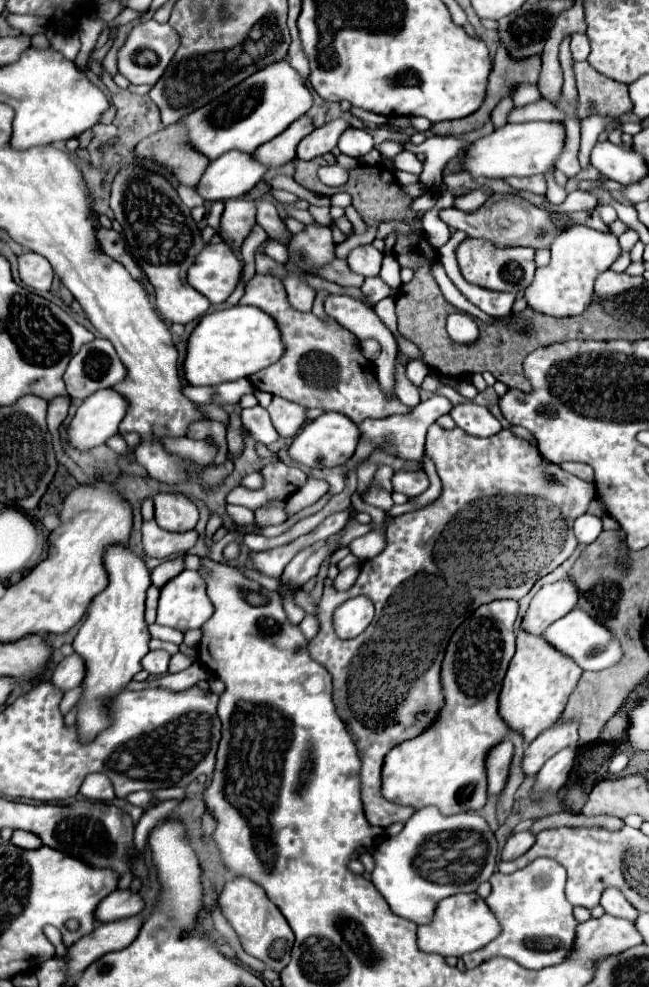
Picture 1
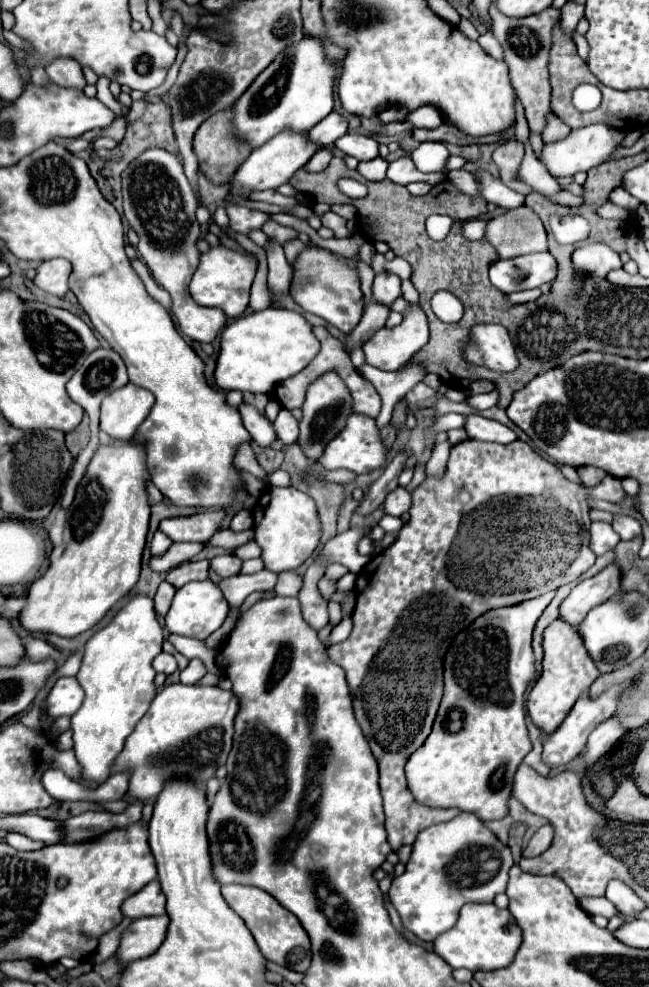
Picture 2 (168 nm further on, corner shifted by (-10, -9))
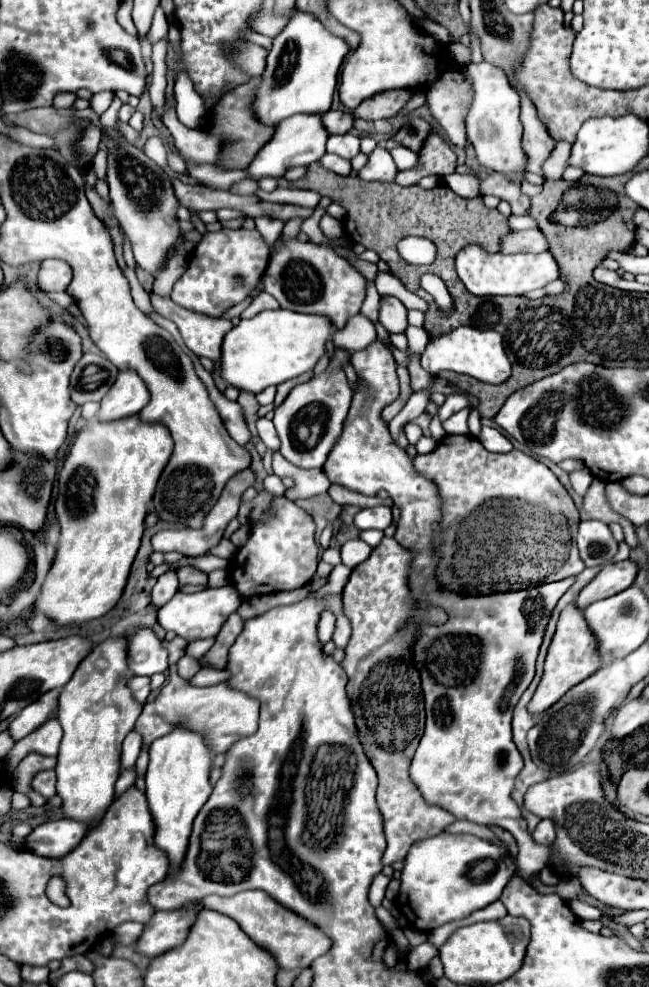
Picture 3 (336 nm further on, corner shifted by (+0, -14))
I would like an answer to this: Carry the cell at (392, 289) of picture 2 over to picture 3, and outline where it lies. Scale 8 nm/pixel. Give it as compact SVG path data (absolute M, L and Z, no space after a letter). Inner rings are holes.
M382 297L380 299L378 321L390 333L402 333L406 329L406 325L408 325L408 321L406 321L406 307L396 297Z

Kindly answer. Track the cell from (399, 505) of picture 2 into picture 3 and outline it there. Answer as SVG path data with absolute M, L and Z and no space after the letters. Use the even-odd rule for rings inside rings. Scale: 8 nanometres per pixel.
M376 505L370 509L362 509L354 517L354 525L358 529L386 529L392 525L392 511L388 505Z

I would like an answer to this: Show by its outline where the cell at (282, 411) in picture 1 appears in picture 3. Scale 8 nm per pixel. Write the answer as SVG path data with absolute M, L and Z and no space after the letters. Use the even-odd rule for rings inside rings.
M264 417L264 419L258 419L256 427L258 427L258 435L264 441L264 445L272 451L278 451L280 449L280 439L278 439L278 433L274 429L274 423Z

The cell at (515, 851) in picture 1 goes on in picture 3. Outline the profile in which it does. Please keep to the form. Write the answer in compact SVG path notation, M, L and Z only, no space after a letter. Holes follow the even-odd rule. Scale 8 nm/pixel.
M542 819L532 833L532 839L538 845L550 845L554 841L554 823L550 819Z

